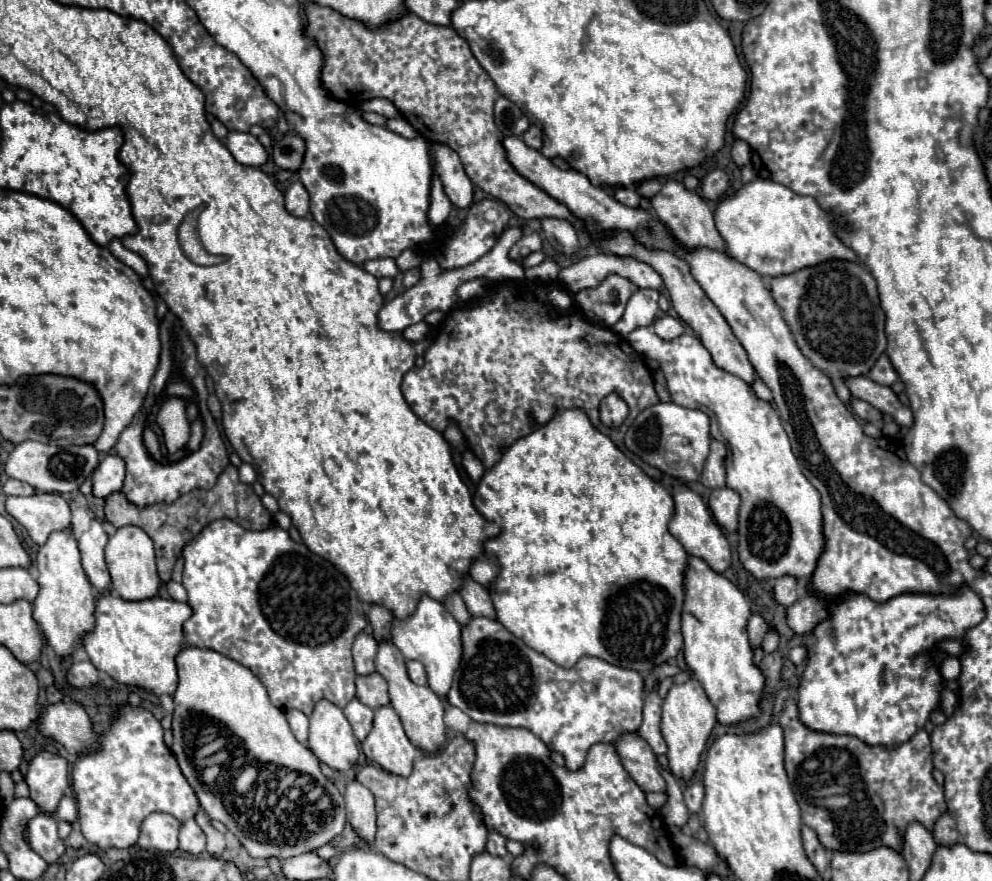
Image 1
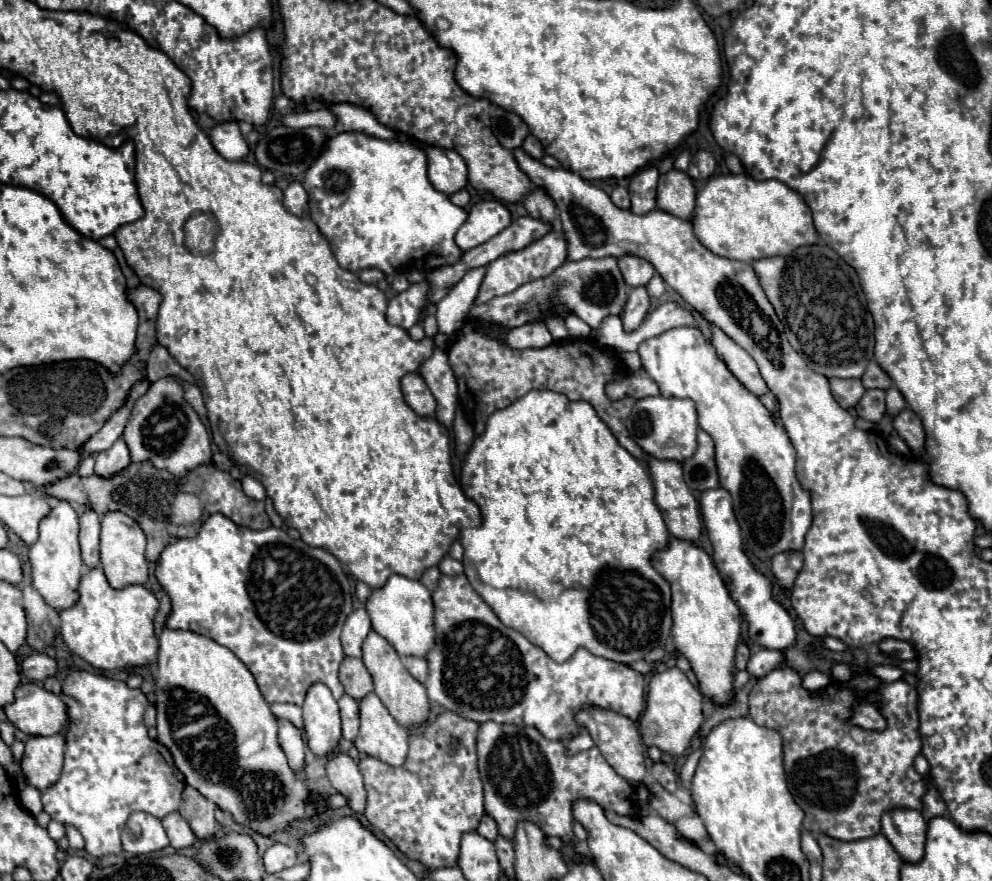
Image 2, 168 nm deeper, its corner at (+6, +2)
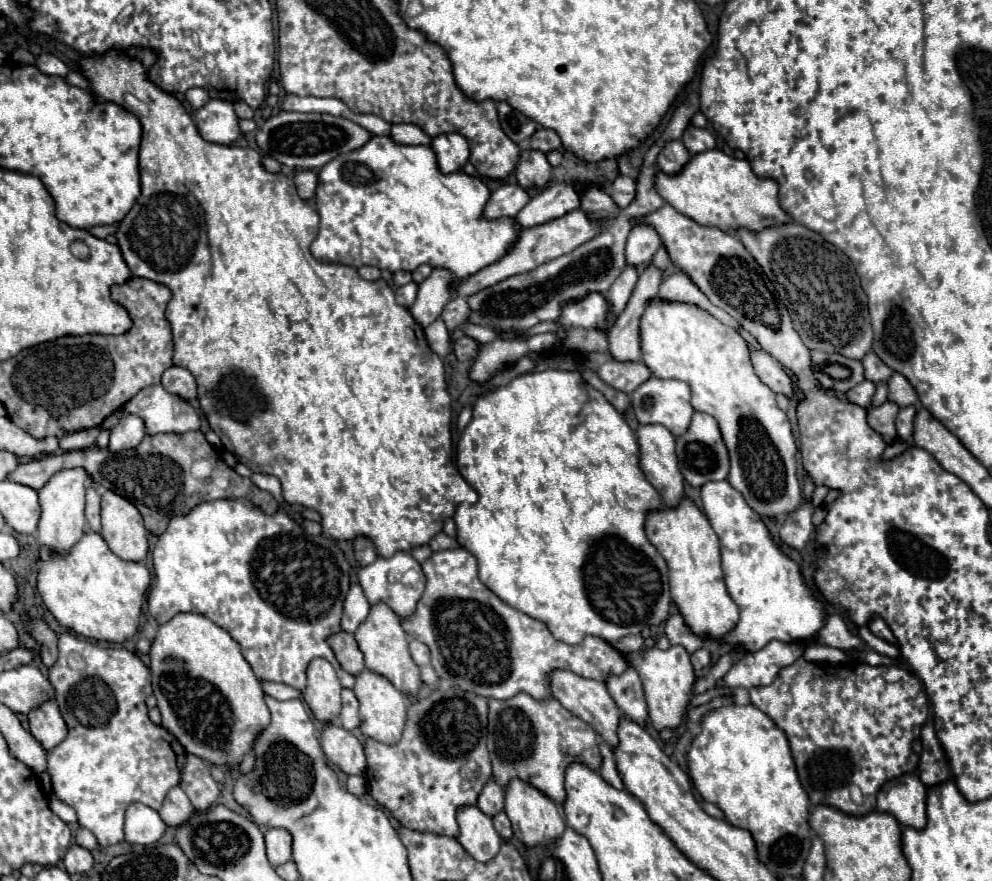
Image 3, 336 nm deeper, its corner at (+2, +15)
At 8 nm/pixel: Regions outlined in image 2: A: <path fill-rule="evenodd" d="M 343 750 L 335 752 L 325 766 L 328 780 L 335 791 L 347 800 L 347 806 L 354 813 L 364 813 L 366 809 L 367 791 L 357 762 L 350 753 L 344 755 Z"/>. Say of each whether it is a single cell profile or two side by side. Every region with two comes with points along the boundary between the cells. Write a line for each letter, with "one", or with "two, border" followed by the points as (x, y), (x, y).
A: one

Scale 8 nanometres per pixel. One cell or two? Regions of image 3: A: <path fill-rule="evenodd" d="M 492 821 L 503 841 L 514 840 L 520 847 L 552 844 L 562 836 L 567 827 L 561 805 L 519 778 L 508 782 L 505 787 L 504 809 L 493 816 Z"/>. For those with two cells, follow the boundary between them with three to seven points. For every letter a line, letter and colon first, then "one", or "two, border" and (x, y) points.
A: two, border (502, 811), (509, 819), (513, 839)

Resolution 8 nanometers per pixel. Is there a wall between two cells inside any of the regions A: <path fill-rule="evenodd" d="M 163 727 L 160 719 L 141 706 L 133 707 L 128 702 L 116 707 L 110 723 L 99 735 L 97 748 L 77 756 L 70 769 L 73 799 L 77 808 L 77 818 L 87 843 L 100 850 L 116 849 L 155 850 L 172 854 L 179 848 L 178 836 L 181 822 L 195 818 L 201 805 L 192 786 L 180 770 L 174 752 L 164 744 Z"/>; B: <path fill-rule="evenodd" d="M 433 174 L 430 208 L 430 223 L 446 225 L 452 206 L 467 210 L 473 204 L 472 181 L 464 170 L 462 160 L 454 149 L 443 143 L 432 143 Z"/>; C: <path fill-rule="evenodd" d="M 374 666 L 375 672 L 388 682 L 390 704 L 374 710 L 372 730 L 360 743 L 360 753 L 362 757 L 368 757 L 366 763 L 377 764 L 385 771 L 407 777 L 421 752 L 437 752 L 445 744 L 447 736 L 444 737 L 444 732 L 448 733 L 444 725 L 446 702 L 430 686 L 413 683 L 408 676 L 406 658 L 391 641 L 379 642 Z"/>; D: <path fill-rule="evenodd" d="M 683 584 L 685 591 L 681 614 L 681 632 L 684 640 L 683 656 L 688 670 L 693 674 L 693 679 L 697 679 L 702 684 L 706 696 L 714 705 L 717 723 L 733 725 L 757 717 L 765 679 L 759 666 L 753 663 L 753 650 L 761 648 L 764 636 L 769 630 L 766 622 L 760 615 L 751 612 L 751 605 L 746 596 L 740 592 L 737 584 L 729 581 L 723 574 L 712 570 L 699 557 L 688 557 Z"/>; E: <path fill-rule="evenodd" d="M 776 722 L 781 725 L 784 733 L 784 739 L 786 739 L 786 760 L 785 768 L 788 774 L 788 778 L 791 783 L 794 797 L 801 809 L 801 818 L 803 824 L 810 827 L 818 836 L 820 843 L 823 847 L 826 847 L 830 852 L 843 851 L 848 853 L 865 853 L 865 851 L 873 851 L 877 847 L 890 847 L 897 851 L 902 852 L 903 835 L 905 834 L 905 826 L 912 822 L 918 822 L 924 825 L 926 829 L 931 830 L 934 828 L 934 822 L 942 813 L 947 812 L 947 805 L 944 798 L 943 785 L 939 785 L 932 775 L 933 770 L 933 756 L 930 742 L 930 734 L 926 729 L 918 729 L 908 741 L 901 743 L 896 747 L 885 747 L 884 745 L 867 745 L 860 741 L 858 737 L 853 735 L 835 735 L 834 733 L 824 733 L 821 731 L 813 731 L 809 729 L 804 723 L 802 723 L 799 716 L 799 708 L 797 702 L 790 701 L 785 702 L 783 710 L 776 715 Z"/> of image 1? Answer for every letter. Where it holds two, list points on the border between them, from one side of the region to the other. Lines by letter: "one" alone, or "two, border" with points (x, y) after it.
A: two, border (181, 821), (166, 812), (154, 811), (148, 814), (139, 823), (136, 846)
B: two, border (435, 174), (441, 182), (443, 192), (453, 204)
C: two, border (388, 704), (399, 718), (407, 738), (421, 751)
D: two, border (753, 614), (747, 620), (746, 626), (748, 641), (753, 649)
E: one

